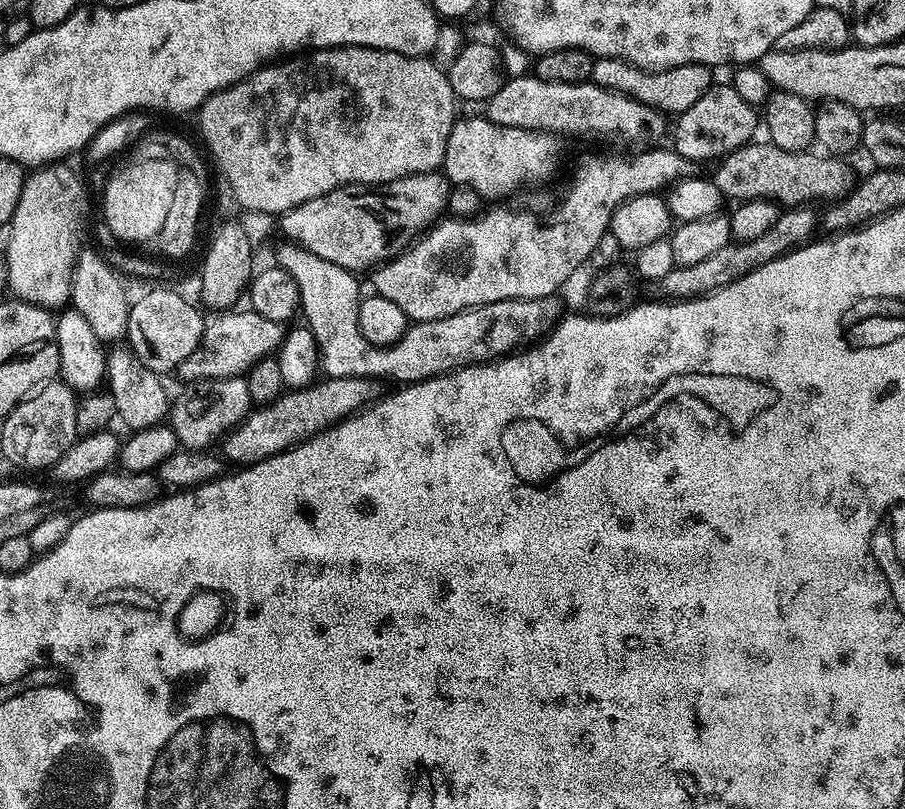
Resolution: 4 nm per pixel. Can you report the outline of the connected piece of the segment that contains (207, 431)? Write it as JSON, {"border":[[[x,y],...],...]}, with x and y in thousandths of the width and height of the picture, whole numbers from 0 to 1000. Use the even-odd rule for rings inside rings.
{"border":[[[270,465],[245,467],[244,470],[223,470],[213,473],[199,491],[188,499],[188,527],[196,545],[204,555],[233,555],[233,549],[252,538],[257,529],[274,513],[280,503],[274,472]]]}

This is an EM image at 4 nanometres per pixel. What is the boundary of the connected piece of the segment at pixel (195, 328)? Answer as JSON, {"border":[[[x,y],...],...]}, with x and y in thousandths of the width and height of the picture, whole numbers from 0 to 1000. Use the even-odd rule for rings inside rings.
{"border":[[[168,354],[160,366],[145,372],[141,383],[141,413],[139,425],[144,434],[154,443],[157,452],[170,457],[175,462],[193,461],[210,438],[219,428],[223,418],[223,408],[228,391],[215,375],[211,376],[203,366],[189,361],[186,356]]]}

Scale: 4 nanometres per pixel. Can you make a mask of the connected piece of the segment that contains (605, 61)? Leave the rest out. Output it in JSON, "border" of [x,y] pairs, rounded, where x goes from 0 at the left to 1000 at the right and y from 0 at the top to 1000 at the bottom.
{"border":[[[665,69],[656,73],[653,103],[709,126],[726,140],[750,141],[762,136],[762,131],[767,131],[767,126],[771,126],[771,121],[776,121],[776,116],[780,116],[780,111],[787,108],[787,89],[788,85],[781,79],[755,79],[730,89],[718,89],[715,84],[706,84],[690,74]]]}

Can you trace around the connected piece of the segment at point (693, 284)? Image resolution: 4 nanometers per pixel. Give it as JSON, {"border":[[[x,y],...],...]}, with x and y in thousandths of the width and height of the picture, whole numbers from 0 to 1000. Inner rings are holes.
{"border":[[[896,256],[872,257],[863,261],[857,277],[851,279],[842,294],[822,297],[819,299],[806,299],[798,304],[798,309],[791,310],[780,324],[771,324],[768,329],[757,331],[745,330],[736,344],[719,347],[718,356],[726,372],[746,373],[748,371],[770,371],[772,366],[782,366],[792,361],[796,356],[807,354],[807,349],[815,349],[824,339],[846,329],[846,324],[855,324],[862,316],[867,316],[876,307],[885,305],[894,295],[893,292],[901,282],[904,282],[904,267],[897,263]],[[893,292],[893,293],[892,293]]]}

